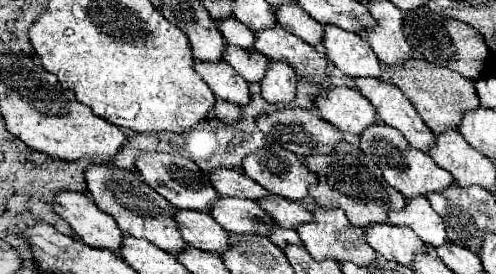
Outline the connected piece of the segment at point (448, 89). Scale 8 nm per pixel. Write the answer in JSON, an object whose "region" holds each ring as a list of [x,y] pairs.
{"region":[[[418,54],[414,56],[414,60],[406,62],[404,66],[398,66],[398,68],[384,66],[384,70],[388,72],[390,80],[402,90],[402,94],[412,102],[412,106],[416,108],[420,118],[426,122],[426,126],[434,134],[444,134],[446,130],[456,130],[458,122],[462,120],[462,114],[466,110],[478,110],[478,106],[480,106],[472,80],[468,80],[448,68],[430,64],[428,60],[420,58]]]}

